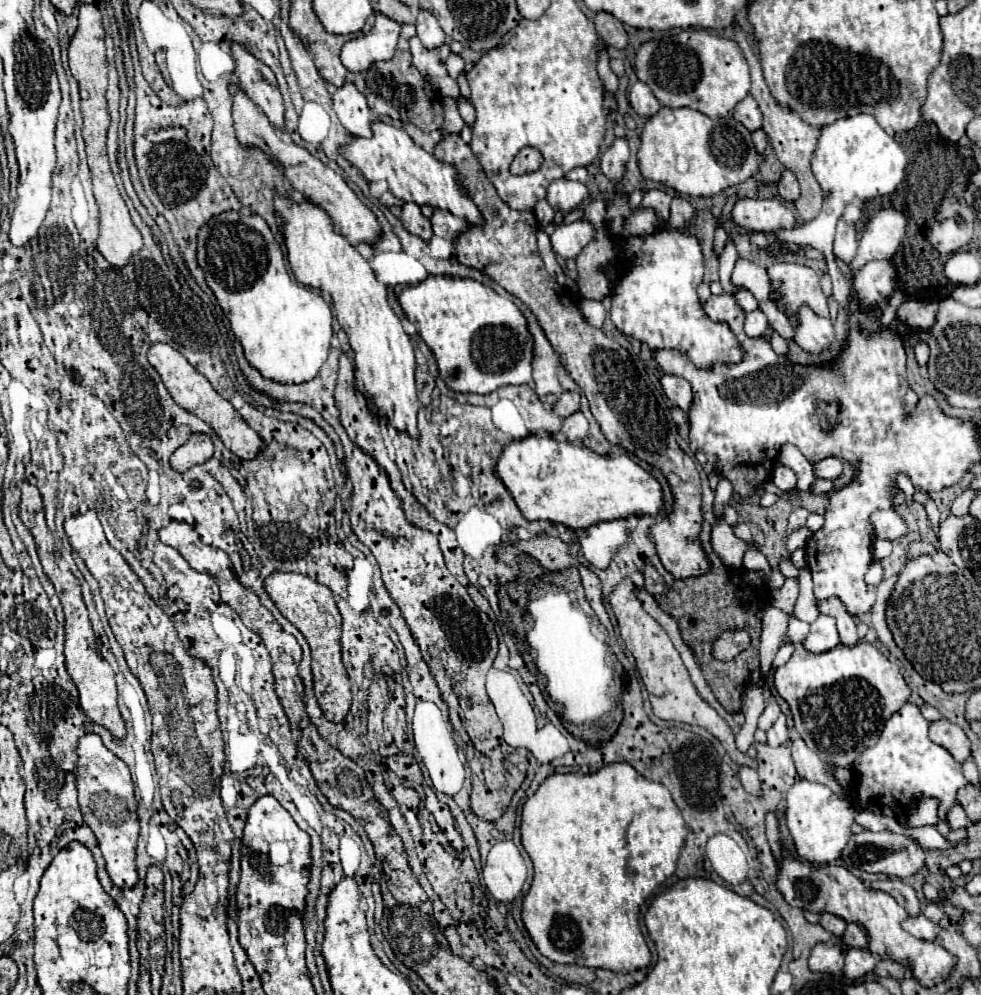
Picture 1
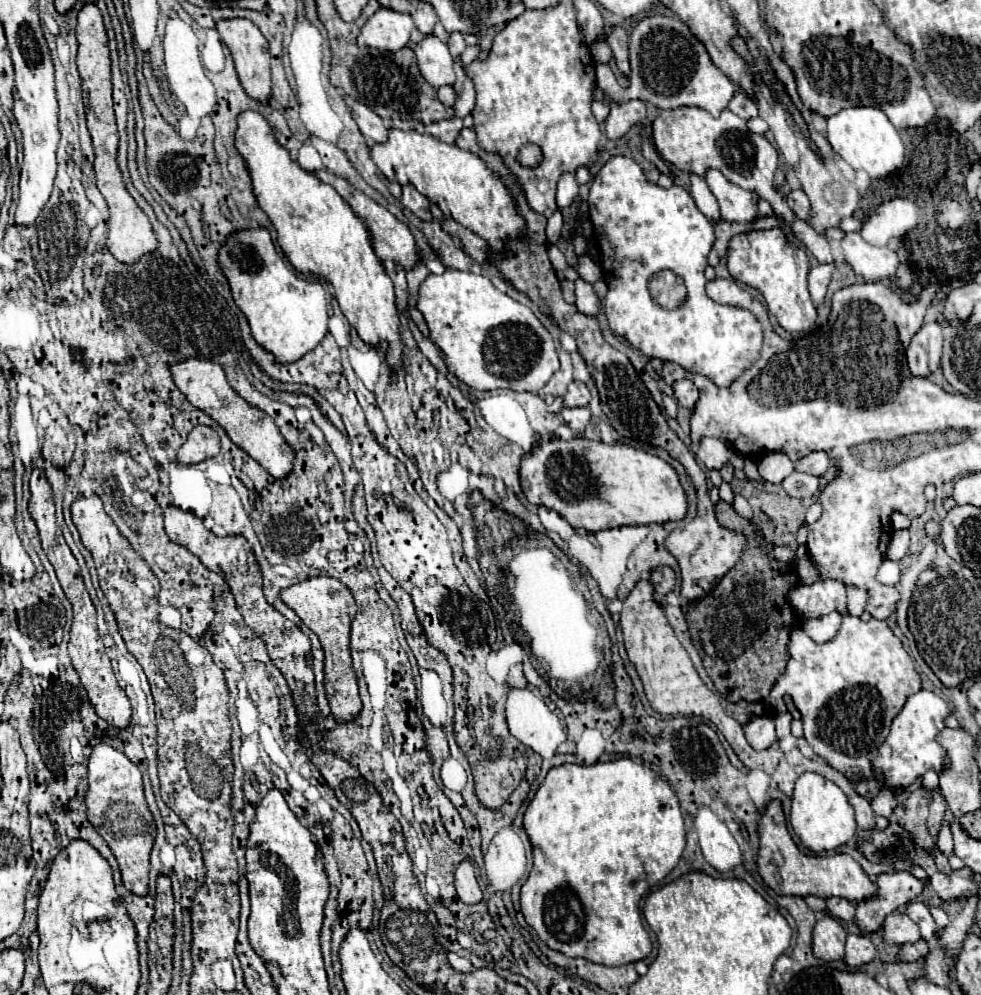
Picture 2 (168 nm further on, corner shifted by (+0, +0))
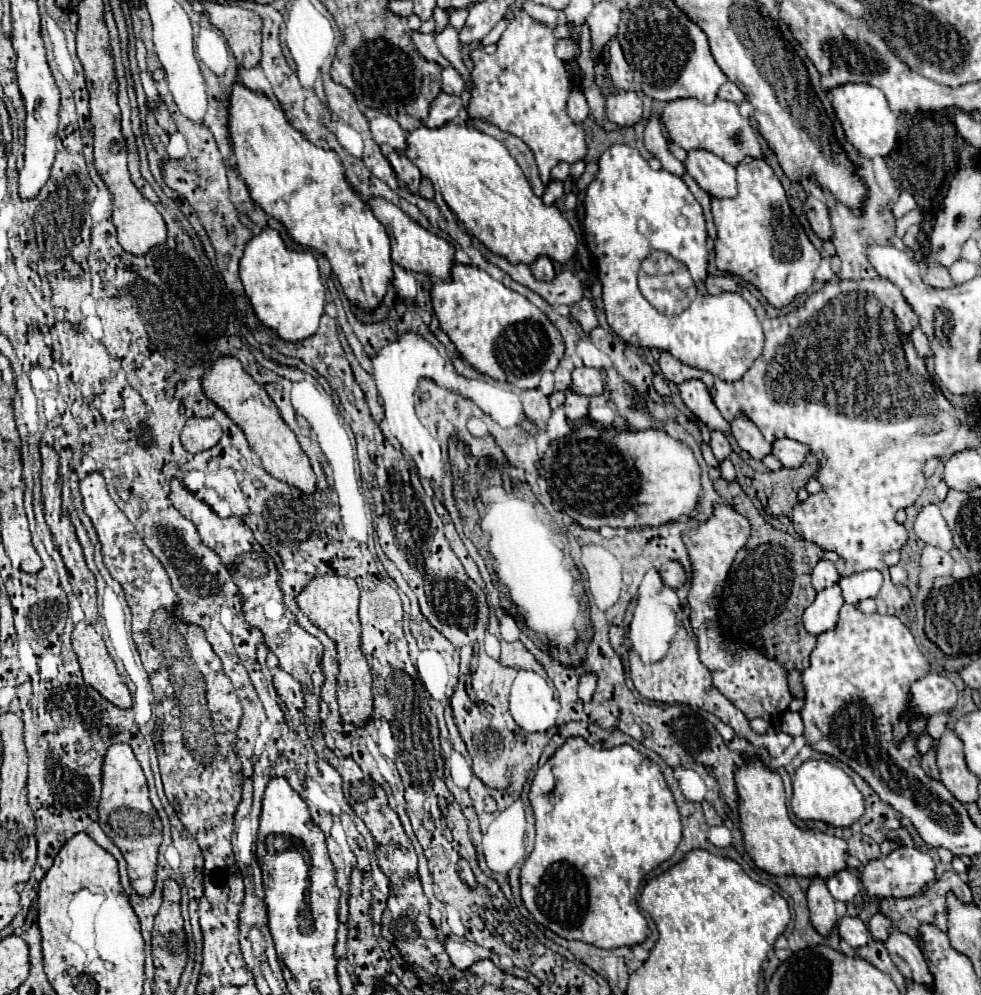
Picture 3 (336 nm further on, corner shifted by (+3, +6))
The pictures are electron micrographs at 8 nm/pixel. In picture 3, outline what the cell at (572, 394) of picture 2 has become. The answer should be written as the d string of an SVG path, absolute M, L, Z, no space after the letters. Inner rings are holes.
M581 366L573 372L573 390L585 396L597 396L603 394L605 390L605 382L603 382L603 374L597 368L587 368Z

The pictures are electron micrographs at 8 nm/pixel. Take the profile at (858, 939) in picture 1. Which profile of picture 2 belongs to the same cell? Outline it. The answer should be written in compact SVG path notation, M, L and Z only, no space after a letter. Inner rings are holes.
M892 872L878 876L878 896L856 906L854 924L862 934L872 934L884 926L888 914L922 894L924 882L908 872Z

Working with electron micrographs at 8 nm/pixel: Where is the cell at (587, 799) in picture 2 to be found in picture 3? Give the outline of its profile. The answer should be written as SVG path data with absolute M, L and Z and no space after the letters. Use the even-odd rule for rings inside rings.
M581 736L567 738L563 742L563 746L559 746L555 750L555 754L543 766L539 766L539 770L537 770L537 774L533 778L533 784L531 784L529 800L531 800L533 810L535 810L537 838L535 838L535 848L533 848L531 856L525 860L525 864L521 868L521 896L523 896L523 904L533 914L533 918L537 922L541 922L543 926L547 926L549 930L553 930L555 934L567 938L567 940L589 942L589 944L593 944L597 948L619 948L619 946L641 944L645 940L647 932L649 932L647 920L639 912L639 906L637 906L637 892L639 892L641 880L645 878L647 872L651 872L661 862L671 858L673 852L677 850L679 842L681 842L679 810L677 810L677 804L675 804L675 800L673 800L673 796L671 796L671 792L667 788L667 782L665 782L659 766L653 760L649 760L647 756L639 754L629 744L621 744L621 746L615 746L615 748L595 748Z

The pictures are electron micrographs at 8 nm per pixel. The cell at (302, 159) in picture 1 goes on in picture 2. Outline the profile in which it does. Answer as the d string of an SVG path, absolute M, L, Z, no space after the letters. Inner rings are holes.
M314 170L312 174L318 180L322 180L324 184L330 184L348 202L348 206L352 208L352 212L358 218L364 220L364 224L366 224L366 228L370 230L370 236L372 236L372 248L374 248L374 252L376 252L376 256L380 260L394 260L394 262L406 266L408 270L418 262L418 250L416 250L416 244L414 244L414 236L412 236L412 232L408 230L408 226L404 222L396 220L386 208L382 208L374 200L366 198L366 194L362 194L360 190L356 190L354 186L350 186L344 178L338 178L336 174L330 174L328 170Z

